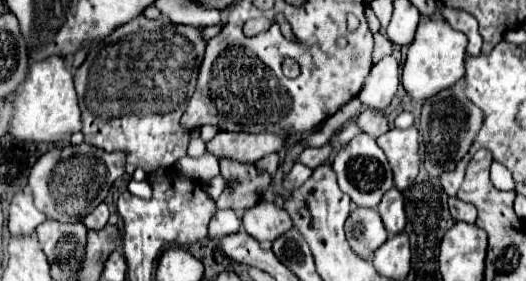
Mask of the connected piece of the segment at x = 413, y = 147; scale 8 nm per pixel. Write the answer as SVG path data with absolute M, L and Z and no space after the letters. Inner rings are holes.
M390 129L384 135L380 135L378 147L384 149L388 163L394 171L394 185L396 189L404 191L418 175L420 169L420 139L418 129Z

